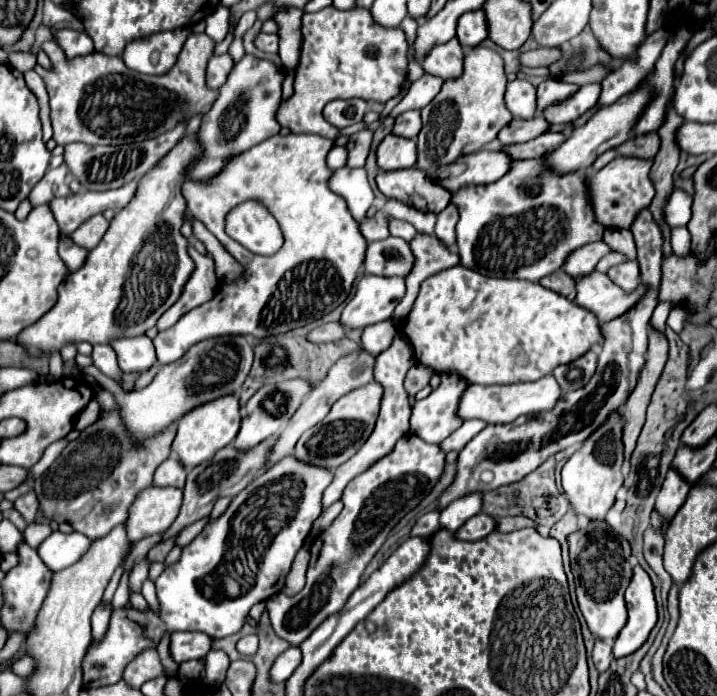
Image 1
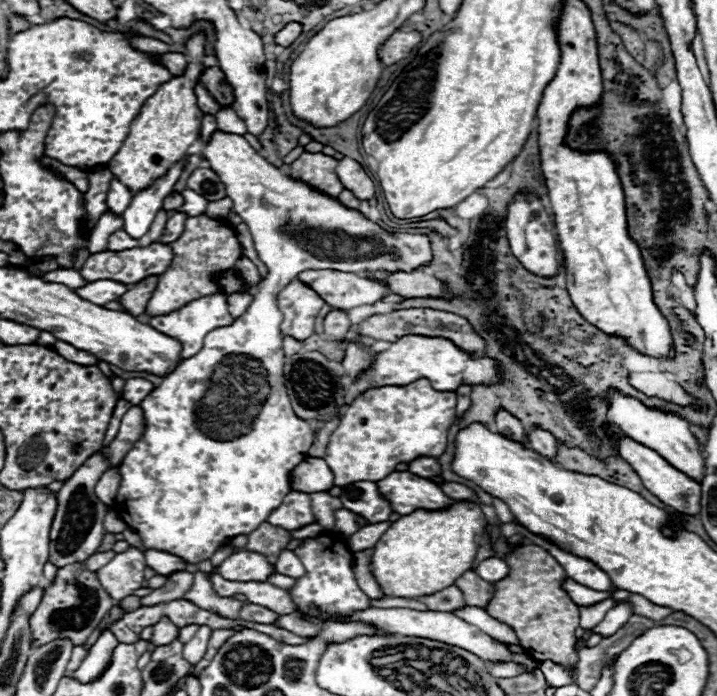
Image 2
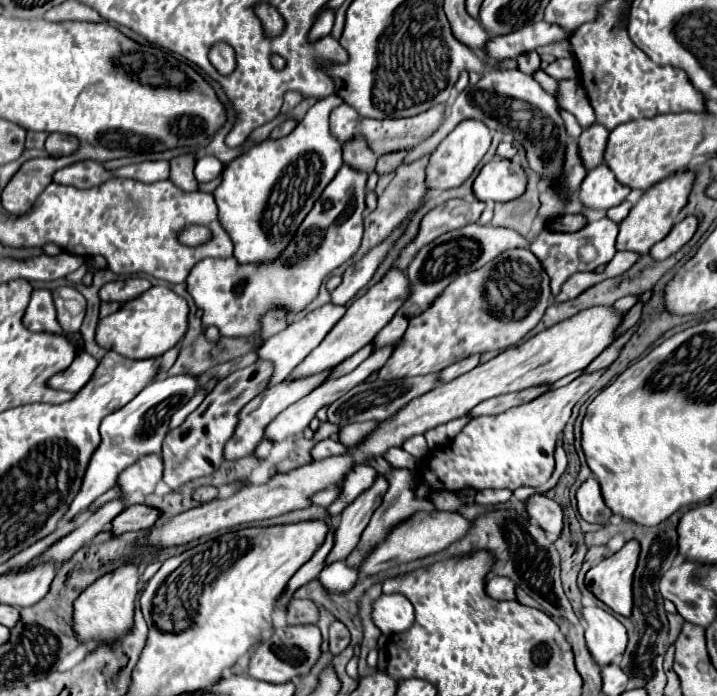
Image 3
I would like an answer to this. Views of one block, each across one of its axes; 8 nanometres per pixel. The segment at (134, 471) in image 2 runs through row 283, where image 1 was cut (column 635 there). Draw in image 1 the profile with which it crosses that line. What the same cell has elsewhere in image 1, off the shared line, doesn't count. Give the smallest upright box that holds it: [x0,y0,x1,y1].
[608,260,640,294]

